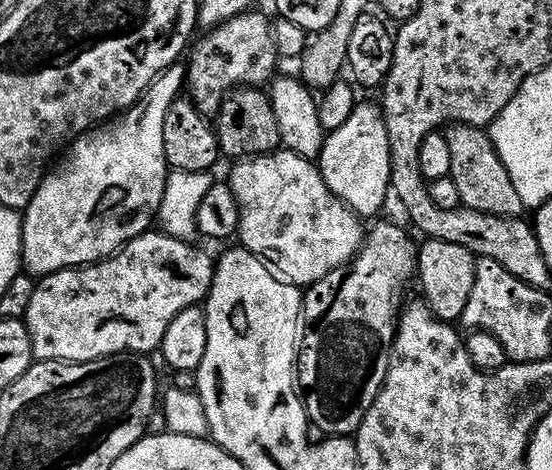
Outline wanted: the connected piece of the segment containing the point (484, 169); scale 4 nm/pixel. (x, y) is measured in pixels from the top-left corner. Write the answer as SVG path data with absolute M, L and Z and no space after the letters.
M454 123L445 130L444 136L448 151L452 151L449 177L456 183L461 204L465 208L497 217L521 218L524 213L522 200L520 195L516 195L516 187L512 187L512 179L508 179L508 171L492 143L489 132L476 125Z

